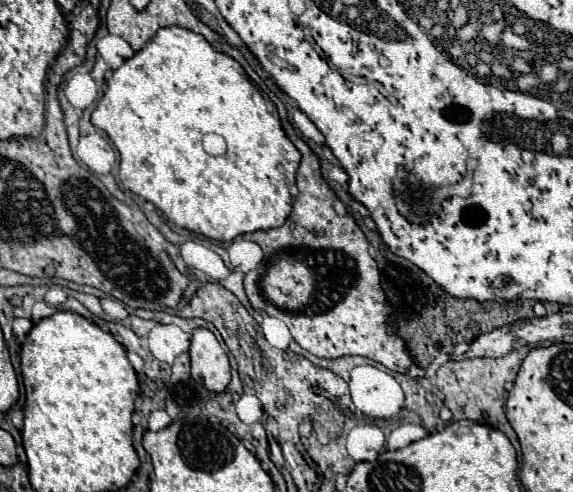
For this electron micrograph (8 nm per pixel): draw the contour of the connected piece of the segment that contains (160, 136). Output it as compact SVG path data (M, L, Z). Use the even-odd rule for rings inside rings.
M163 27L155 33L155 37L151 37L151 41L147 41L147 45L137 51L131 59L127 59L119 69L113 71L111 79L107 81L107 91L103 95L103 99L97 103L97 109L91 115L91 123L99 129L103 129L109 139L115 143L119 155L121 155L121 169L119 169L119 179L123 183L125 189L129 189L135 195L145 197L147 201L151 201L157 209L163 211L163 215L173 221L179 229L189 229L195 231L199 235L205 235L207 239L213 241L221 241L221 243L229 243L233 241L237 235L245 235L245 233L255 233L255 231L263 231L263 229L275 229L279 225L283 225L291 213L291 187L295 185L295 173L301 161L301 153L295 149L295 145L287 139L285 131L281 129L279 117L275 113L267 111L266 100L260 89L245 75L243 67L231 59L229 55L217 53L211 49L211 45L197 33L187 31L183 27ZM205 133L217 133L227 141L227 151L221 157L211 157L203 151L201 145L201 137Z

